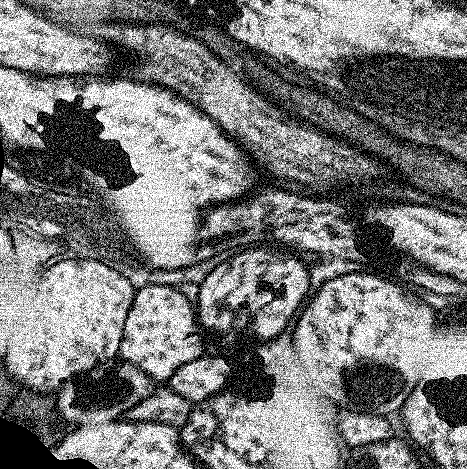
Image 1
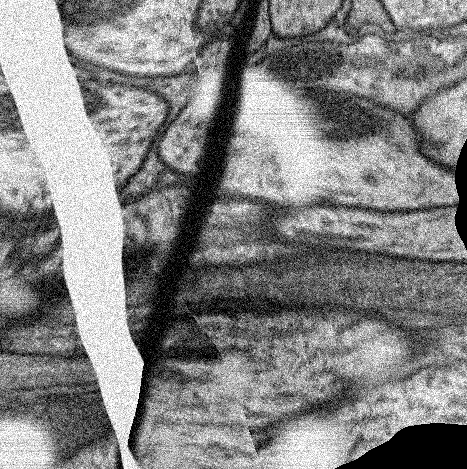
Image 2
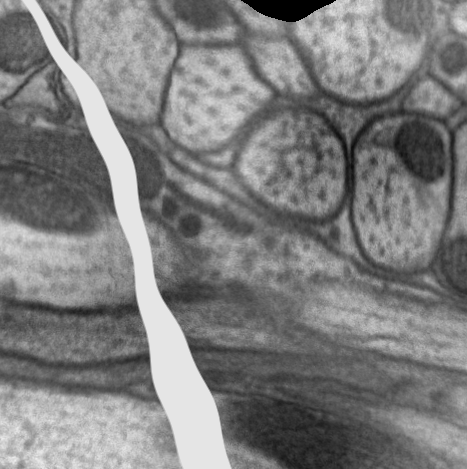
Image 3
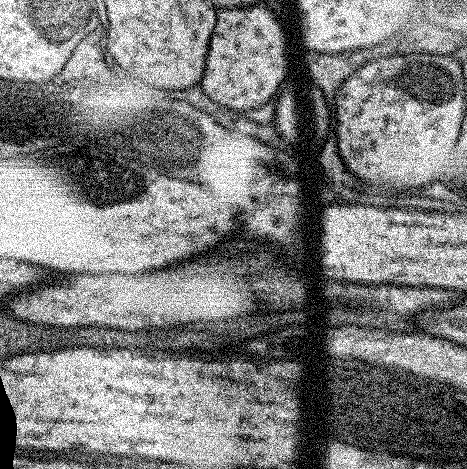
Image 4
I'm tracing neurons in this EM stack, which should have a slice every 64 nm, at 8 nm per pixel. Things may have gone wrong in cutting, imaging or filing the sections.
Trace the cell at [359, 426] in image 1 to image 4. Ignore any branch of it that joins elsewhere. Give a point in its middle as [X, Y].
[425, 38]

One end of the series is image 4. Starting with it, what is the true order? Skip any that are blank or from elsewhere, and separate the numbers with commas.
4, 3, 1, 2

